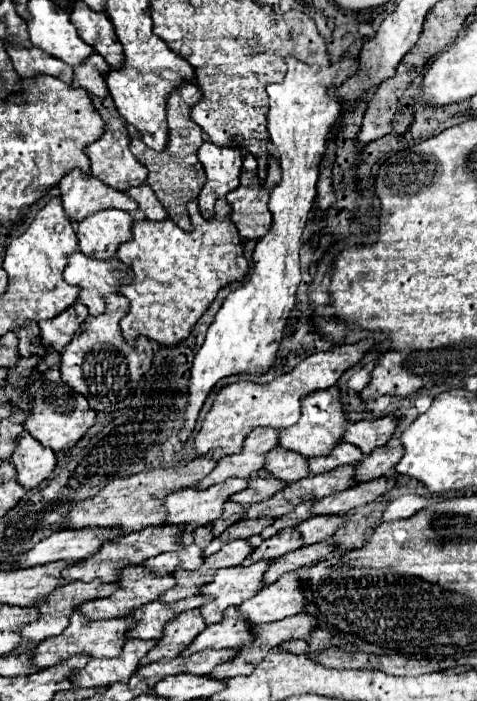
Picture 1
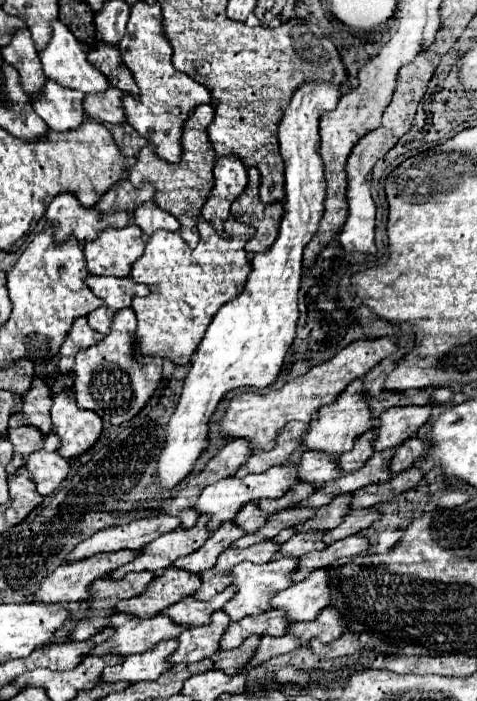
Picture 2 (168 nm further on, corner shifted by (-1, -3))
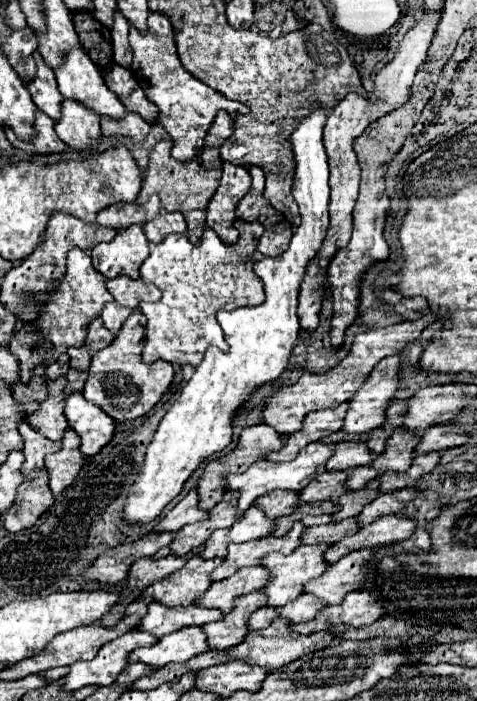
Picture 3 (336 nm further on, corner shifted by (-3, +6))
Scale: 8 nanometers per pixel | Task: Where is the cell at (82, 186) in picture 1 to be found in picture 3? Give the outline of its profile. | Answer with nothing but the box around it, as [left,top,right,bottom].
[1,214,117,324]

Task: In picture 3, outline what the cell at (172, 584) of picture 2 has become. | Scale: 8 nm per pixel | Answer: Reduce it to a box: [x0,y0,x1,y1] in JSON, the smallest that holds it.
[143,556,223,606]

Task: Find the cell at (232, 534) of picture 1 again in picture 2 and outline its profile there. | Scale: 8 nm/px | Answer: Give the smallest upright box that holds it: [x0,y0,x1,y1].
[233,507,315,547]

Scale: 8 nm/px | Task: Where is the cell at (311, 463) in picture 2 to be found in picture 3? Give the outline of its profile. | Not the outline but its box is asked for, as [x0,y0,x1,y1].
[327,442,373,470]

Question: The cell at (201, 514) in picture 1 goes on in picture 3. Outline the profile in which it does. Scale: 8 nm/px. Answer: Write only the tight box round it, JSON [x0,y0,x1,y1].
[227,442,335,512]

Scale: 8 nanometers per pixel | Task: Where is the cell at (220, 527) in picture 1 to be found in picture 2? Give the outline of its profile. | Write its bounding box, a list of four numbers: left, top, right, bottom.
[235,503,267,533]

